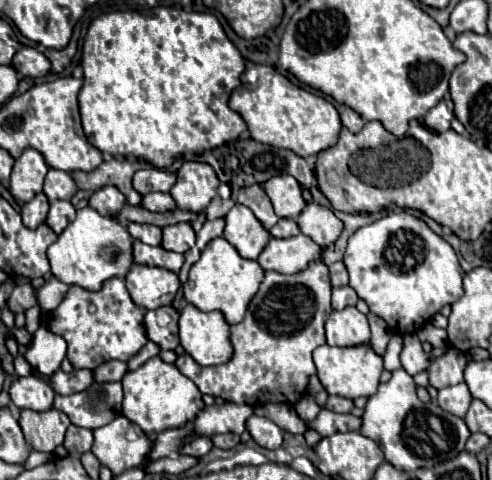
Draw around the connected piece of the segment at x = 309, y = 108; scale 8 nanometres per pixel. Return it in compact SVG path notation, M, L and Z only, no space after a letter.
M250 65L240 81L240 87L230 95L230 109L240 113L254 141L290 149L300 157L310 157L336 145L342 125L340 115L330 101L292 85L270 65Z

